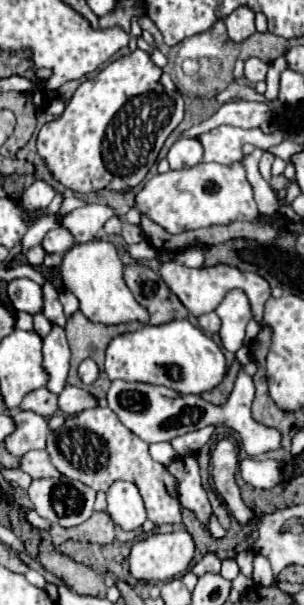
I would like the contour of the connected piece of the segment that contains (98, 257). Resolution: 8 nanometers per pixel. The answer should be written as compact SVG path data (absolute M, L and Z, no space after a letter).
M92 239L88 243L74 243L62 257L60 275L64 287L76 295L80 301L80 311L94 323L116 325L126 321L148 323L148 311L136 303L134 295L122 279L124 265L118 257L118 251L112 243L104 239Z

